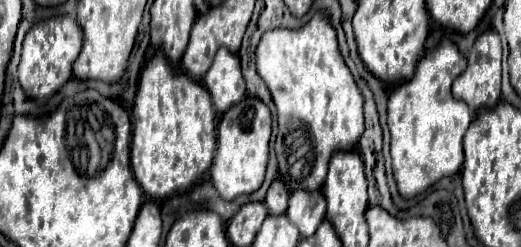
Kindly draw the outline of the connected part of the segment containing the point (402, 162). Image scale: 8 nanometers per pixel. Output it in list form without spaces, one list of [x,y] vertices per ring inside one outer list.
[[[444,40],[434,50],[426,52],[414,76],[402,82],[388,100],[388,126],[390,126],[390,154],[394,180],[402,198],[414,198],[444,176],[460,170],[464,152],[462,138],[472,124],[472,114],[464,100],[452,96],[452,82],[466,68],[466,58],[458,48]]]

